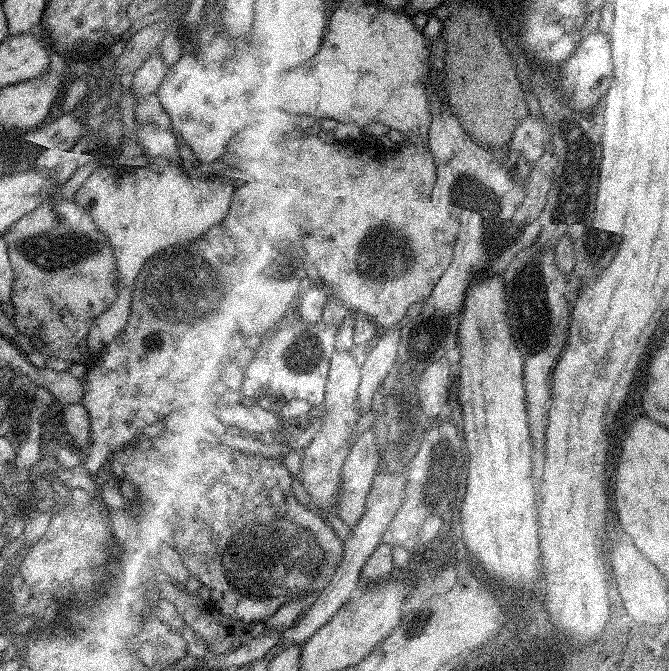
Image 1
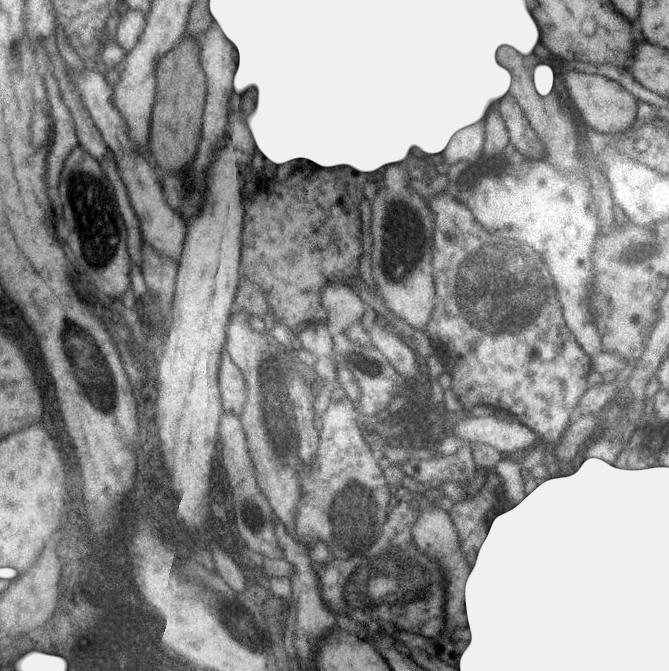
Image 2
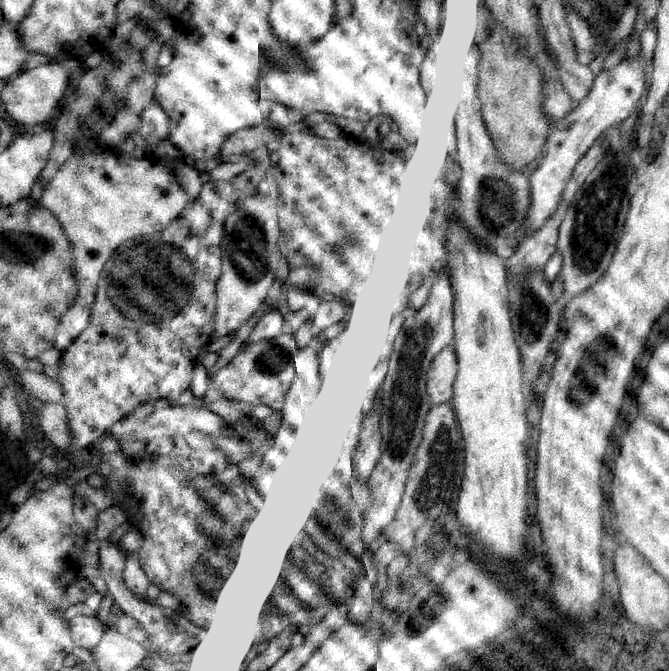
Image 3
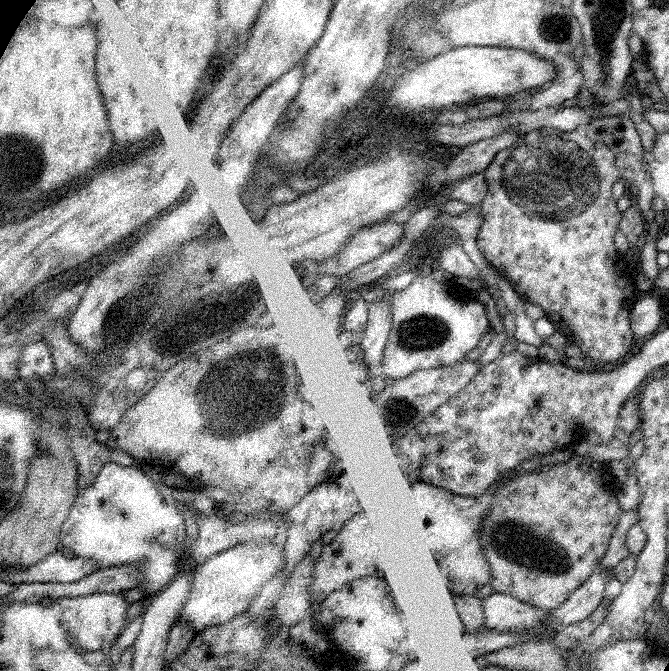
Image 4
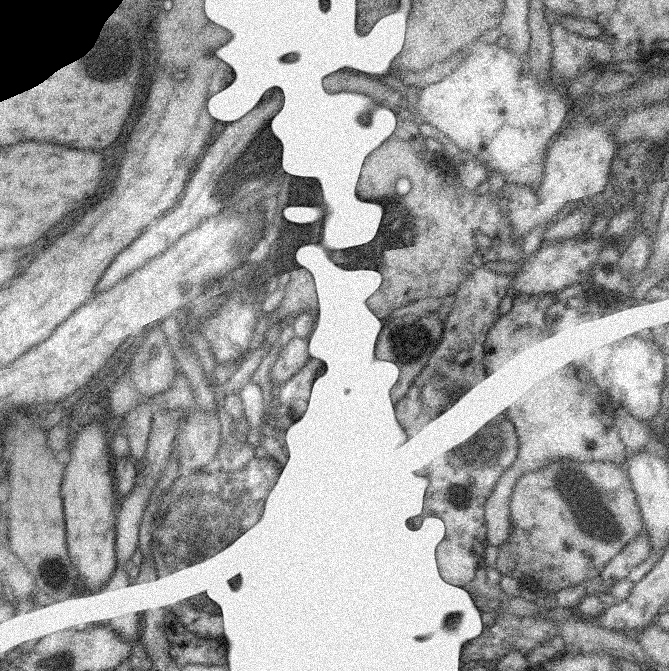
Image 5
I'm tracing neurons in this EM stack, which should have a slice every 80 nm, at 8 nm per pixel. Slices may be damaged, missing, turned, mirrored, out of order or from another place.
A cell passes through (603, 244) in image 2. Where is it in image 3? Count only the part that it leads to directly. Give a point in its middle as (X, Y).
(28, 259)

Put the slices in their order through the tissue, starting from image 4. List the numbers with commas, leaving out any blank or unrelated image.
4, 5, 1, 3, 2

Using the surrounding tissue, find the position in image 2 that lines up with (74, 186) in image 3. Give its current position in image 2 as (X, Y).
(573, 193)

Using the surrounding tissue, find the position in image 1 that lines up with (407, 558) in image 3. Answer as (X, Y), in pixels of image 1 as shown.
(413, 561)

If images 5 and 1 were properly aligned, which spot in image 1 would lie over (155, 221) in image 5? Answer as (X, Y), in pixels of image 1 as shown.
(550, 405)

